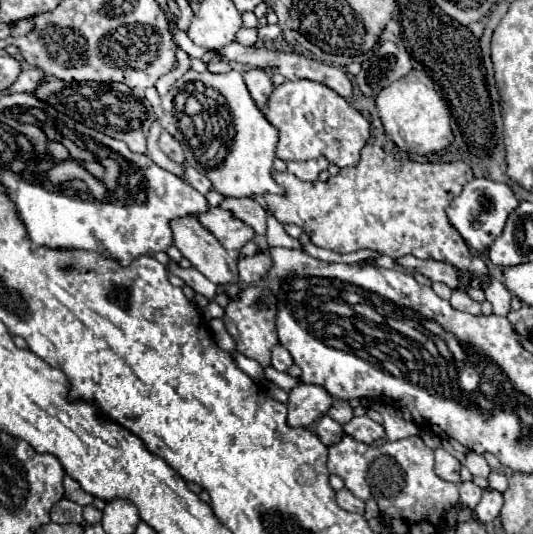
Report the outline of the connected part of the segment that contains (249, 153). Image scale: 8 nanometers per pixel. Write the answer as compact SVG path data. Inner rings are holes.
M188 70L170 90L170 94L162 100L162 108L162 128L182 144L186 162L200 174L204 174L212 182L212 188L216 192L220 192L226 198L286 194L284 188L278 186L272 178L278 130L266 120L266 116L254 104L240 72L230 70L228 74L198 74L194 70ZM178 94L190 94L202 104L206 124L204 134L198 134L192 116L178 108Z

